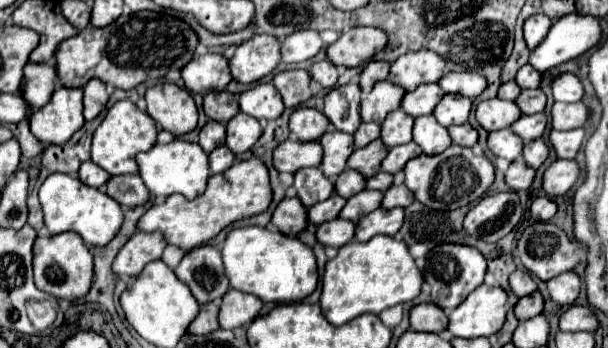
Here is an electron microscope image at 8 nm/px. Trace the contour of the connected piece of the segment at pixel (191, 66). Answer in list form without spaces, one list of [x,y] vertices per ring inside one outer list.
[[[204,54],[194,56],[184,68],[182,68],[182,80],[190,92],[208,94],[208,92],[220,92],[228,86],[232,80],[228,60],[220,54]]]

